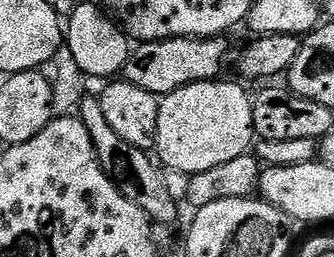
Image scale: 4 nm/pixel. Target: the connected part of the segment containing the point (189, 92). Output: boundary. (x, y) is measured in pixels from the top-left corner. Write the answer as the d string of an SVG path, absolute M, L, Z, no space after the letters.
M226 80L197 81L159 100L156 157L167 170L199 173L251 152L256 141L251 94L246 94L244 86Z

